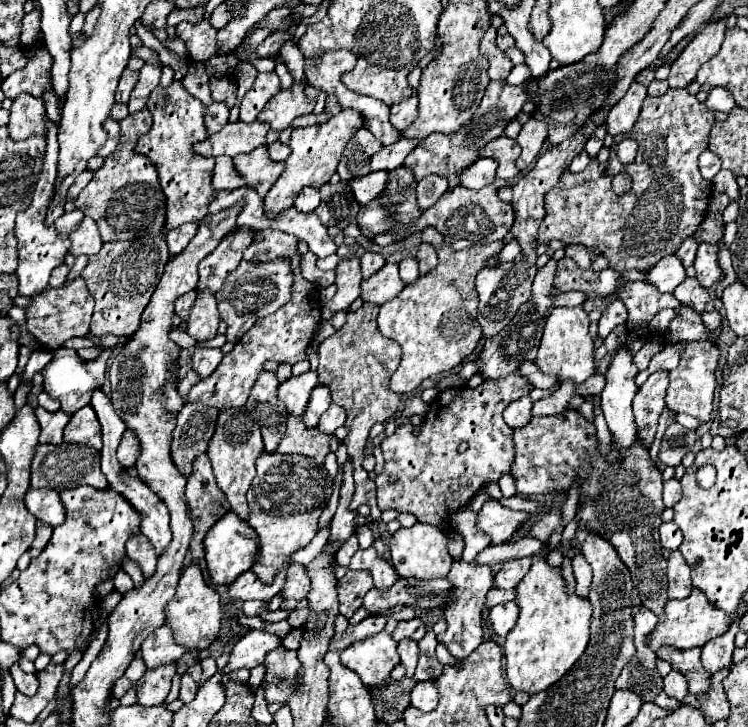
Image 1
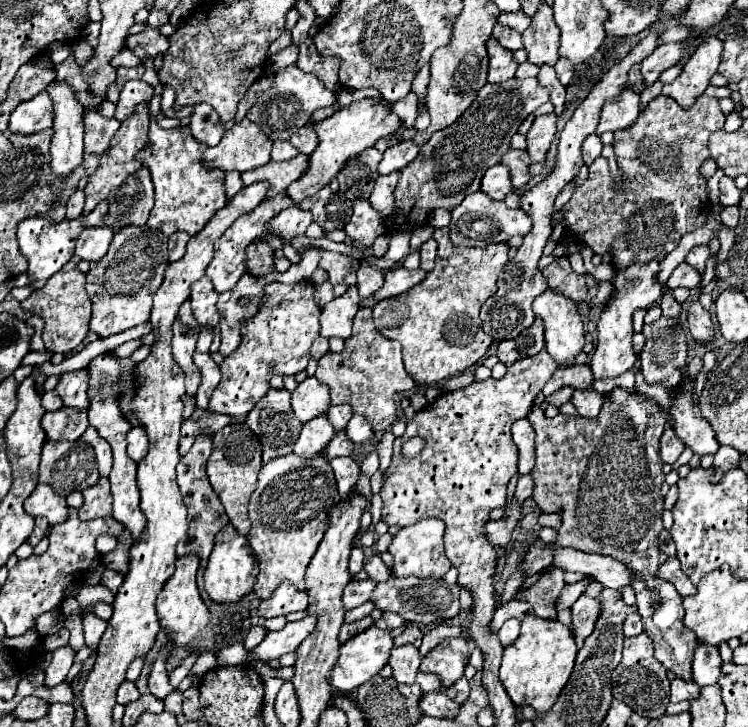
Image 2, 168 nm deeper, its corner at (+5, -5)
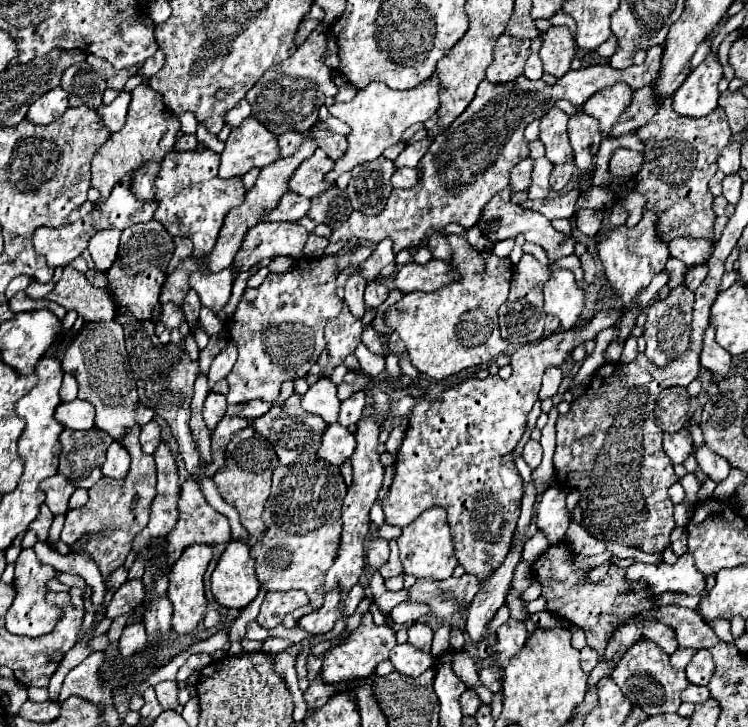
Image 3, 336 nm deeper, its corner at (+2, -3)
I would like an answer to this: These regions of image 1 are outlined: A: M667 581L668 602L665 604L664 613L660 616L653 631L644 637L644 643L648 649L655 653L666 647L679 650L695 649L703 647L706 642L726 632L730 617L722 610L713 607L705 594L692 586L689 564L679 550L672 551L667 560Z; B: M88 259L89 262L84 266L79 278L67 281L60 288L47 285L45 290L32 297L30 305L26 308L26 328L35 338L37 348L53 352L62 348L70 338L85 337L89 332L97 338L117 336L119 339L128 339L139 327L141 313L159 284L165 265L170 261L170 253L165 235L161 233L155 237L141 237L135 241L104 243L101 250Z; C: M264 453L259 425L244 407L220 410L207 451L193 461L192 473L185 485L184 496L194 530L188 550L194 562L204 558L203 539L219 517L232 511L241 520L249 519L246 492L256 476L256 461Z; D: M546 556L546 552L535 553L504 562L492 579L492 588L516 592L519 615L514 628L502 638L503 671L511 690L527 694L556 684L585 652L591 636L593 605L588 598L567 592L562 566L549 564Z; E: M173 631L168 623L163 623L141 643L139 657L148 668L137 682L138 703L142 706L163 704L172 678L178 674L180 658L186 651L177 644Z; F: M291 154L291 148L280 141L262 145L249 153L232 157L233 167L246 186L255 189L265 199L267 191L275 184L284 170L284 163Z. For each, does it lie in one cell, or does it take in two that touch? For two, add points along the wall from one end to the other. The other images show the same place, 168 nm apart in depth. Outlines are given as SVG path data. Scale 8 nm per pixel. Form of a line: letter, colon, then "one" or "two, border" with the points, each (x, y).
A: two, border (693, 587), (685, 597), (668, 600)
B: two, border (80, 276), (93, 301), (93, 310), (89, 321), (90, 331)
C: two, border (206, 453), (216, 485), (224, 494), (230, 510)
D: two, border (530, 556), (530, 565), (526, 574), (516, 584), (515, 588)
E: two, border (178, 663), (171, 661), (148, 668)
F: two, border (266, 145), (267, 155), (273, 161), (284, 162)

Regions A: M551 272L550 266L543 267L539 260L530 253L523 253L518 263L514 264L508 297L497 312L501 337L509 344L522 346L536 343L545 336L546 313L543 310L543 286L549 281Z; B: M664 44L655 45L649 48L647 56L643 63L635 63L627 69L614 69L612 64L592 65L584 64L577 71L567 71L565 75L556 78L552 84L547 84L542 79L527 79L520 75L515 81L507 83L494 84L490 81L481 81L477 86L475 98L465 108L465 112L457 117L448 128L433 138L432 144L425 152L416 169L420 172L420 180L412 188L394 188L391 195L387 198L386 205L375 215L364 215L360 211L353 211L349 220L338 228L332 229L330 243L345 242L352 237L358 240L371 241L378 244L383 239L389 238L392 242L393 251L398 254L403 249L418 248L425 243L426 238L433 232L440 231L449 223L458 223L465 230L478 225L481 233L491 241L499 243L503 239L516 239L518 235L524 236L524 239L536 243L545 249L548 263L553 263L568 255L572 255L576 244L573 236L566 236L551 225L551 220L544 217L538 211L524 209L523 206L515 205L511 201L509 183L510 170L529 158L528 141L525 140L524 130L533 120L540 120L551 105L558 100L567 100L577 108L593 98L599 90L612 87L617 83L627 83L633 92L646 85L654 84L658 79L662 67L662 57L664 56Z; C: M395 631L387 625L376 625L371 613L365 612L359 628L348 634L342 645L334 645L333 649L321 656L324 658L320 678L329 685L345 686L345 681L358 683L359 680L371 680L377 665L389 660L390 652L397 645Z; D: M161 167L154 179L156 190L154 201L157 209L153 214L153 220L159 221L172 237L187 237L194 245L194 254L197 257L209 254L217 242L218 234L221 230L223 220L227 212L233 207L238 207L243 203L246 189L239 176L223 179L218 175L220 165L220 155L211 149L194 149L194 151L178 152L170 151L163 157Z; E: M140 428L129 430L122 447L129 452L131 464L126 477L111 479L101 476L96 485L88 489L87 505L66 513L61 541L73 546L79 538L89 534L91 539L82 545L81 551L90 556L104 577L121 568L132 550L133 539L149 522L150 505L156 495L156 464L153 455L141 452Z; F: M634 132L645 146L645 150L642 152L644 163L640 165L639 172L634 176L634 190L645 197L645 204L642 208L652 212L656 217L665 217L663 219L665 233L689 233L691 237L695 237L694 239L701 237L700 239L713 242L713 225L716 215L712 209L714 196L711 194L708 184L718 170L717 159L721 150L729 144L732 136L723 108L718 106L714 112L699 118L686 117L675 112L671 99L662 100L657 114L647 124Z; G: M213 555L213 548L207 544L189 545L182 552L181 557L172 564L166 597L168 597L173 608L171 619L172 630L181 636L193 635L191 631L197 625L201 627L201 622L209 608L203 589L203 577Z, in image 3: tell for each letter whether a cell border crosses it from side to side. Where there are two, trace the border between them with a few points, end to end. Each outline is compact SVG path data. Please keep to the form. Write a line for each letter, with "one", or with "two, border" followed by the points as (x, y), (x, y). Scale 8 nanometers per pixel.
A: one
B: two, border (508, 187), (497, 192), (481, 208), (476, 224)
C: one
D: one
E: one
F: one
G: one

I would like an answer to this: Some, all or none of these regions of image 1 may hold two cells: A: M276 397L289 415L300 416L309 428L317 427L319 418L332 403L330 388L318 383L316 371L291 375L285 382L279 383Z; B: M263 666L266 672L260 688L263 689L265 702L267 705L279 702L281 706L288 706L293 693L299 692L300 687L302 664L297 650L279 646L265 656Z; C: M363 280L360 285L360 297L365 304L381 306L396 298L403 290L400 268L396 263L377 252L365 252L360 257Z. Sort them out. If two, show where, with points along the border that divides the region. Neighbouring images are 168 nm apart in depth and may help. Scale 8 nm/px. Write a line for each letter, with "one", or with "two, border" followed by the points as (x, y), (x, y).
A: two, border (318, 383), (308, 393), (306, 405), (301, 416)
B: one
C: two, border (388, 259), (381, 269), (378, 269), (364, 279)

